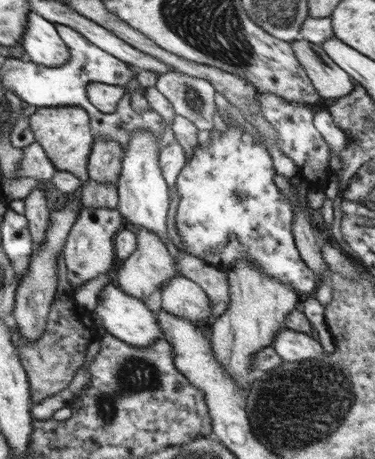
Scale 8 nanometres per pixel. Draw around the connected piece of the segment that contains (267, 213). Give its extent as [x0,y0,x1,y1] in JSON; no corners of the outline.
[175,111,319,293]

